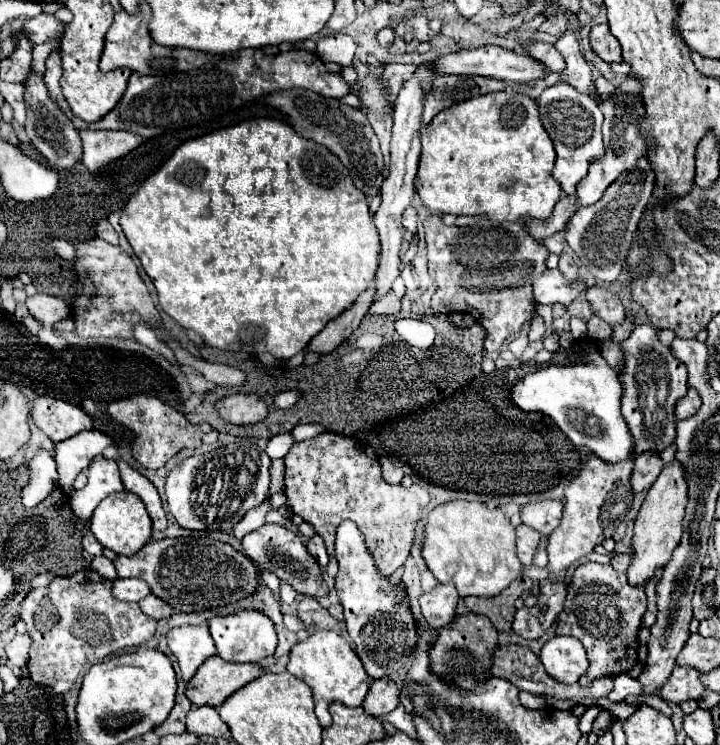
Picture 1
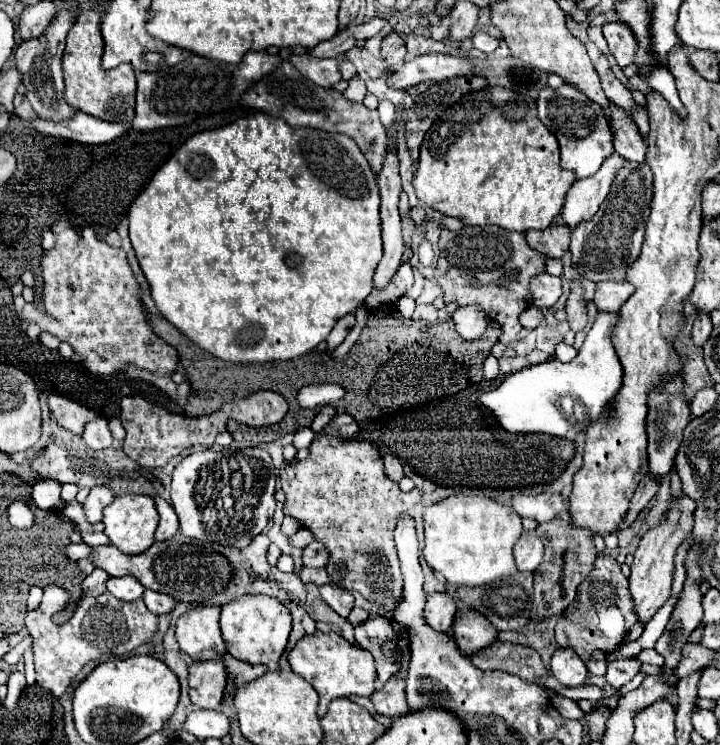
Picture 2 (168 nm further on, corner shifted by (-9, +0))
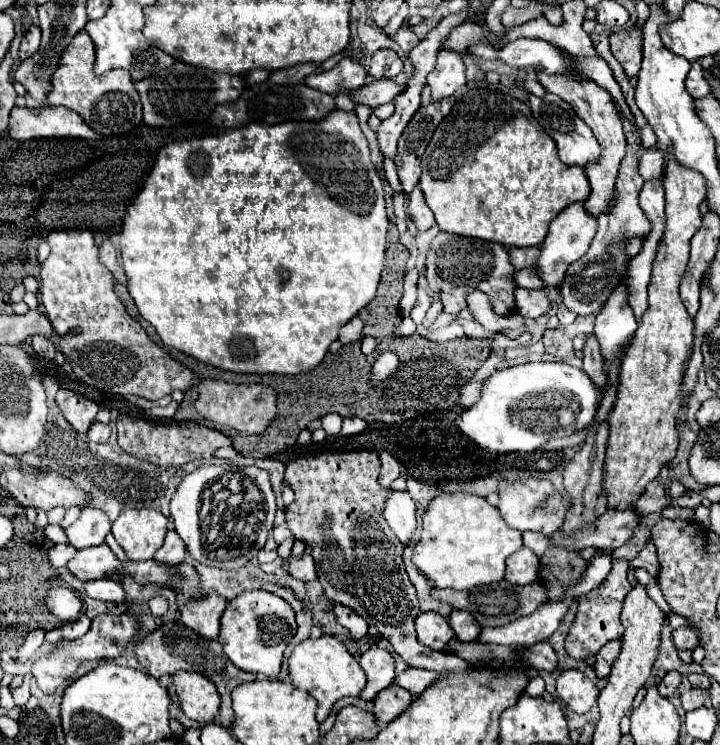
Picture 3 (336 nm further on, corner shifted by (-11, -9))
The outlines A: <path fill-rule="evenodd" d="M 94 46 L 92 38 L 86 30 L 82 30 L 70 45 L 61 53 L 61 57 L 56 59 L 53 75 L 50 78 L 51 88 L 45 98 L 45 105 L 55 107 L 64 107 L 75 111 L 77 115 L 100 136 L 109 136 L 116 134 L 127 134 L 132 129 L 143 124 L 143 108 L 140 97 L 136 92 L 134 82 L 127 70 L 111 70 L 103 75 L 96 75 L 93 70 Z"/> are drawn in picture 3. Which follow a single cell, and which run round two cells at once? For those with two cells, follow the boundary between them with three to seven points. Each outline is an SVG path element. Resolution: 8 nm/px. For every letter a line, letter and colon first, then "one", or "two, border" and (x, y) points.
A: one

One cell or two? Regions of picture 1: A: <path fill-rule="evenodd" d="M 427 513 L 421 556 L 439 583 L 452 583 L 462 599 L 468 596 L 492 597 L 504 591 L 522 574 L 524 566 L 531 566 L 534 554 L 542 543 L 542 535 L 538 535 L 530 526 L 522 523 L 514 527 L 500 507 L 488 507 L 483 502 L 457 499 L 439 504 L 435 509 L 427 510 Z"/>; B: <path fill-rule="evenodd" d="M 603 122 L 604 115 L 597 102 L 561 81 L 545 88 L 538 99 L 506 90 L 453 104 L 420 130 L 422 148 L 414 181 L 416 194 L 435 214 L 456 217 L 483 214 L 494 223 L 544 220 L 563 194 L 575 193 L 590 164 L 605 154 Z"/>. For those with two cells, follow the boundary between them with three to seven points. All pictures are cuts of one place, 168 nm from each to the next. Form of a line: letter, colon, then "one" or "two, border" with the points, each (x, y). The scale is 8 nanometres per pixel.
A: two, border (516, 527), (516, 557), (523, 566)
B: two, border (536, 99), (540, 122), (552, 142), (555, 153), (551, 173), (563, 193)

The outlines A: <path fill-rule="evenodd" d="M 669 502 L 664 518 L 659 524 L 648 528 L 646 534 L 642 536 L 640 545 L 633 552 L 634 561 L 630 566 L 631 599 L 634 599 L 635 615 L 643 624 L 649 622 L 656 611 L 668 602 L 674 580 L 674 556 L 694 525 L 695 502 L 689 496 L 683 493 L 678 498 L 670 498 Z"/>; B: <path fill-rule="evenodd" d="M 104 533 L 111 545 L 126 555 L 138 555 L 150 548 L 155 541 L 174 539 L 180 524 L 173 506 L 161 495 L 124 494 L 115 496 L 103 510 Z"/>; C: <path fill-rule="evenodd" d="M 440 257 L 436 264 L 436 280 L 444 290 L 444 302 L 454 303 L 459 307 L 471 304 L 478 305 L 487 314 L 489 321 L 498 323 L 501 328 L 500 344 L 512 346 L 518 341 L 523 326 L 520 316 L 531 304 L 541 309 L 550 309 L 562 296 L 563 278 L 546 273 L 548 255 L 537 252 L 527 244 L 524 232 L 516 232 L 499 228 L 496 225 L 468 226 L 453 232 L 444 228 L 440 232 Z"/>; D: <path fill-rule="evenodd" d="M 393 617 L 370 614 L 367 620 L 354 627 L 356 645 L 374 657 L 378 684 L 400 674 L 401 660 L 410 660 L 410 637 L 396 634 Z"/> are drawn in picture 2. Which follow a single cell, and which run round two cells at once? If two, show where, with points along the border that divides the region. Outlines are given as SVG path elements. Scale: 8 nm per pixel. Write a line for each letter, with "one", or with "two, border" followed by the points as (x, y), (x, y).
A: one
B: two, border (151, 496), (158, 514), (158, 523), (154, 532), (155, 540)
C: two, border (545, 272), (542, 271), (529, 282), (532, 303)
D: one

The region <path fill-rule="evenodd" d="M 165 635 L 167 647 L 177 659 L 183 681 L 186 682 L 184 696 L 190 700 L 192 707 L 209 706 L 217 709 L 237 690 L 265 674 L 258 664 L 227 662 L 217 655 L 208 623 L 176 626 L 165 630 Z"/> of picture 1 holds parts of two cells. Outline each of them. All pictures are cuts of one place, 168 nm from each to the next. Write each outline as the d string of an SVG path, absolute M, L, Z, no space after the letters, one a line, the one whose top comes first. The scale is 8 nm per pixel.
M208 623L182 625L165 630L167 647L177 659L184 682L189 682L204 660L217 655Z
M214 655L204 660L193 678L186 683L184 696L190 700L192 707L209 706L217 709L229 696L263 674L265 670L258 664L227 662L219 655Z

